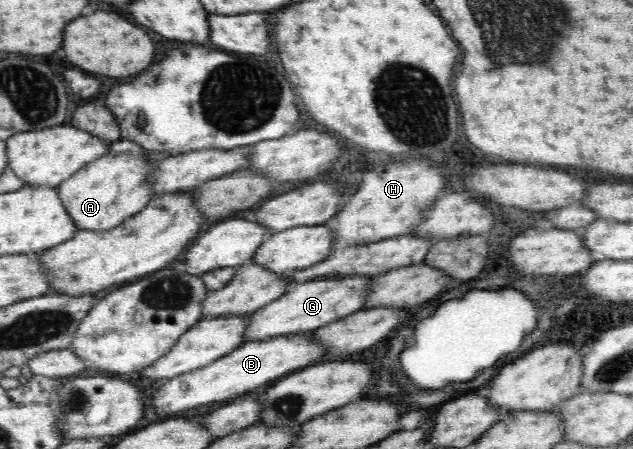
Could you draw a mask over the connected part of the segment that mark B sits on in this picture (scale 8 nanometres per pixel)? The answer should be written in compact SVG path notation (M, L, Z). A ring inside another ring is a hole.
M301 333L273 338L267 342L245 342L208 366L169 379L169 383L165 383L161 389L150 393L151 405L157 415L167 417L167 415L193 411L207 403L225 401L229 397L239 397L239 395L245 395L247 391L253 391L273 381L275 377L283 377L289 371L309 365L311 361L319 359L319 353L321 353L319 346L311 345L311 342L307 341L306 334Z

